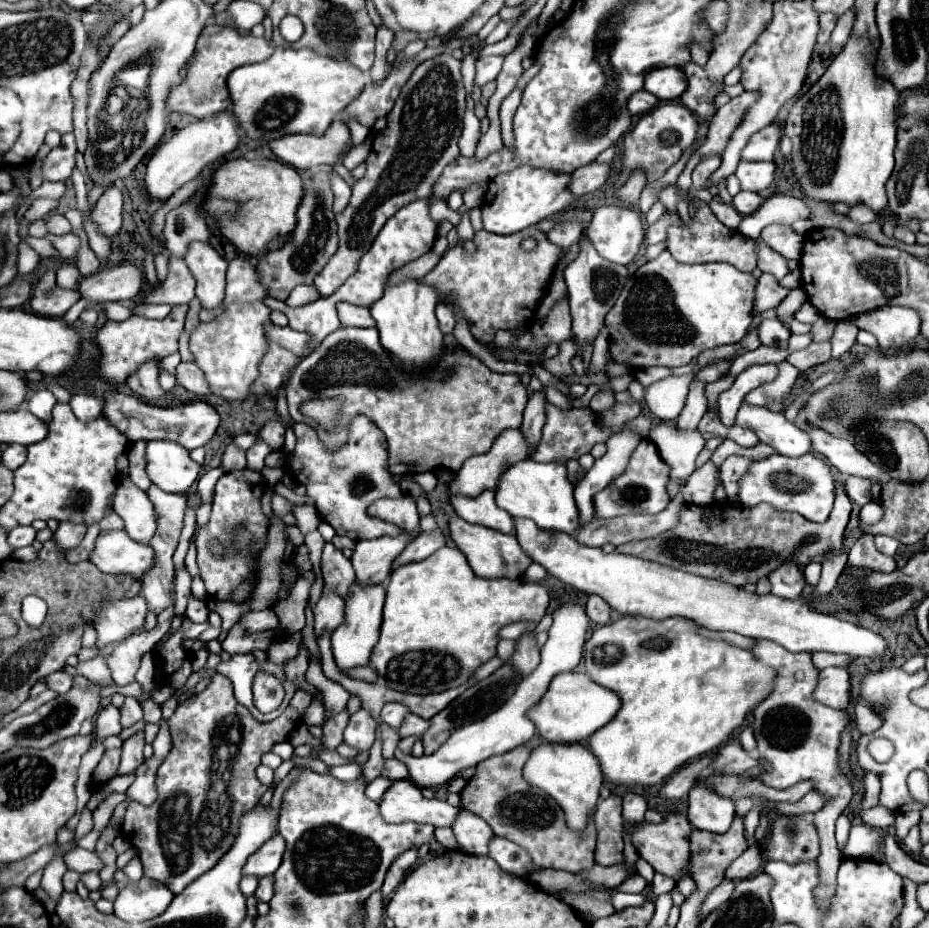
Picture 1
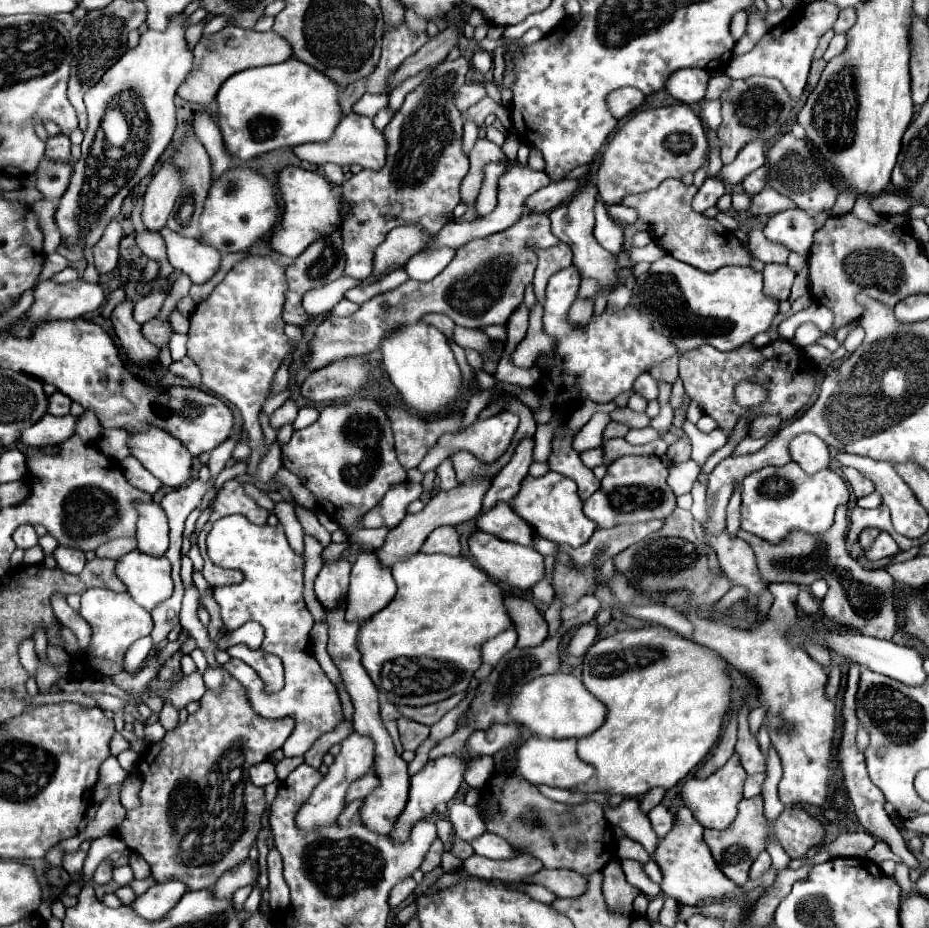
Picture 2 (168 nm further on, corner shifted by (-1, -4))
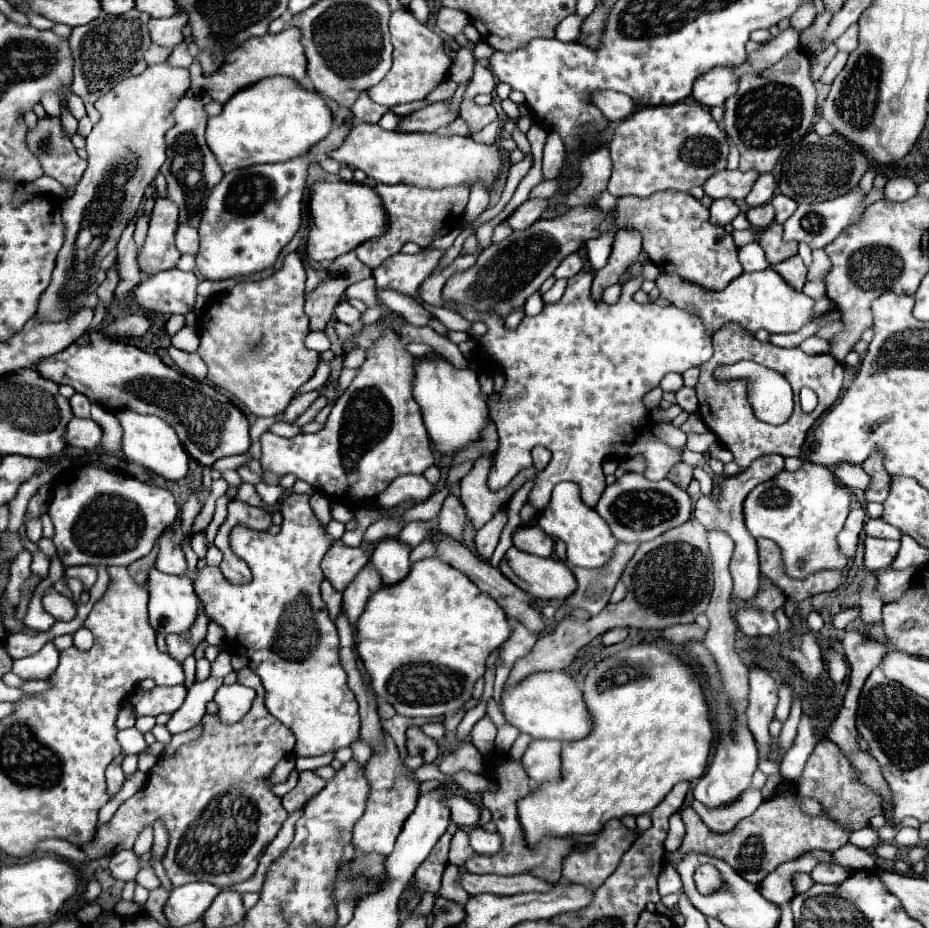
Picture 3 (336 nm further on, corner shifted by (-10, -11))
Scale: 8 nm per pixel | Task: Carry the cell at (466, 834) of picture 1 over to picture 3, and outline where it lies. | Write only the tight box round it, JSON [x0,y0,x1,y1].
[448,796,480,828]

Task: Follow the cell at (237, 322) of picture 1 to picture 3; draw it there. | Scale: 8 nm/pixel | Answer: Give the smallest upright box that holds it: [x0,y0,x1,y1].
[198,252,318,416]

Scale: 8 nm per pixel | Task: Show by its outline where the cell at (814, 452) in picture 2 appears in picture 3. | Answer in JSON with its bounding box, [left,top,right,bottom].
[830,462,870,490]

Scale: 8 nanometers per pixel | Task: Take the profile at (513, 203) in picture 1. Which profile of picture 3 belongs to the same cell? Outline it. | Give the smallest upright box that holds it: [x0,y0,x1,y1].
[372,248,446,296]

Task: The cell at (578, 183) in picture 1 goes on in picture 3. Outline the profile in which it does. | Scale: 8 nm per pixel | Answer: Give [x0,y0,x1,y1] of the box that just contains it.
[508,198,548,230]

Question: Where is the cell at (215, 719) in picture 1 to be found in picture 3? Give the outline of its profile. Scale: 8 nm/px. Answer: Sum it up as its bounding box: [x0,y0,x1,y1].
[82,668,294,888]

